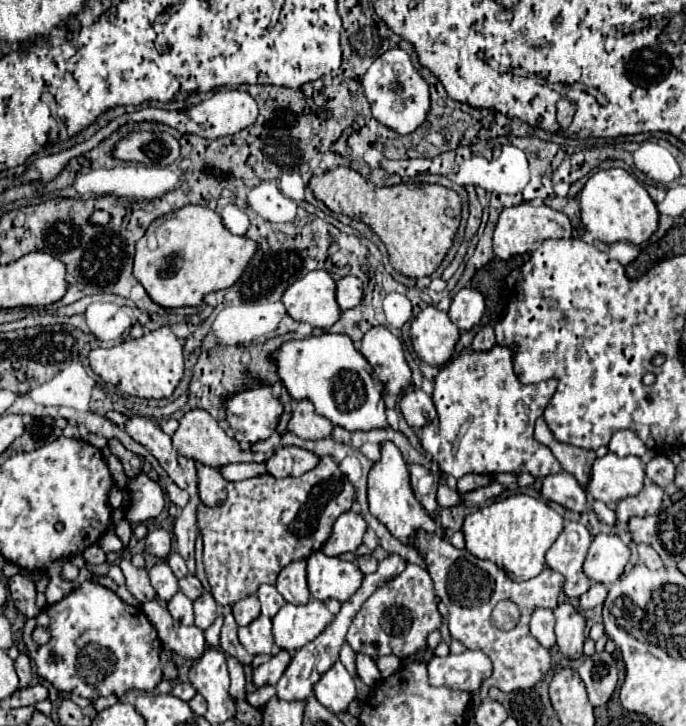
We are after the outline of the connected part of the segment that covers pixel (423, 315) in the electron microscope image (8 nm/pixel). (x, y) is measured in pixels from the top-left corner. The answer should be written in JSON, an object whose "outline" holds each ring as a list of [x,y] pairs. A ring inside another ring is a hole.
{"outline":[[[426,306],[414,320],[410,328],[414,352],[428,366],[444,366],[456,348],[460,330],[450,322],[448,314]]]}

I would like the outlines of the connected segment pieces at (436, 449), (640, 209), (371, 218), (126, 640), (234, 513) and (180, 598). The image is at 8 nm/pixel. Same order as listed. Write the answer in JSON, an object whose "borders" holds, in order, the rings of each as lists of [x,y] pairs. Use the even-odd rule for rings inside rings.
{"borders":[[[[494,346],[488,352],[472,352],[464,350],[454,358],[450,364],[446,364],[440,374],[434,380],[434,406],[438,410],[434,434],[422,438],[420,430],[420,442],[426,452],[432,454],[432,460],[440,464],[440,470],[444,474],[450,474],[454,478],[462,478],[466,474],[498,474],[498,472],[530,472],[536,478],[550,476],[550,472],[560,472],[560,464],[550,452],[548,446],[534,440],[534,422],[538,416],[542,416],[544,408],[548,406],[552,394],[556,392],[556,380],[546,380],[538,384],[524,386],[516,378],[512,370],[512,352],[504,346]]],[[[610,168],[592,174],[584,190],[580,192],[580,206],[582,224],[594,240],[600,240],[604,244],[622,240],[642,244],[658,230],[658,210],[654,200],[650,198],[646,188],[622,168]]],[[[336,168],[314,176],[310,188],[332,212],[368,224],[384,242],[392,268],[408,278],[430,276],[442,264],[460,226],[460,196],[444,186],[398,184],[380,188],[352,168]]],[[[90,580],[82,582],[80,588],[48,606],[36,618],[30,618],[24,626],[24,642],[30,658],[36,662],[38,676],[60,692],[72,692],[94,700],[110,694],[122,696],[128,690],[152,692],[162,680],[162,642],[146,614],[138,606],[122,602],[112,590]],[[38,624],[52,628],[52,640],[48,644],[38,646],[32,640],[32,632]],[[52,650],[62,658],[56,664],[50,662]]],[[[326,456],[318,466],[300,478],[274,478],[270,474],[256,476],[242,482],[228,484],[228,498],[224,504],[208,508],[198,506],[198,526],[204,540],[204,568],[212,586],[212,596],[220,606],[232,606],[238,600],[256,594],[260,584],[276,584],[278,572],[294,560],[308,558],[328,540],[336,518],[350,510],[354,500],[354,486],[340,472],[338,464]]],[[[178,592],[170,602],[168,602],[168,612],[172,618],[180,624],[194,624],[194,614],[192,614],[192,600],[186,598],[182,592]]]]}

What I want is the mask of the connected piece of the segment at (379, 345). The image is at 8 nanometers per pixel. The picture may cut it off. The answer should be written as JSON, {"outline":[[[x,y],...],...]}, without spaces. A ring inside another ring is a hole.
{"outline":[[[376,326],[362,338],[360,352],[372,364],[374,374],[384,384],[382,396],[386,408],[394,408],[402,390],[412,382],[412,370],[406,364],[402,342],[386,326]]]}

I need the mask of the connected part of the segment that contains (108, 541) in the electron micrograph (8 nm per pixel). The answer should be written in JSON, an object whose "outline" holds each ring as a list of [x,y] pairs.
{"outline":[[[108,532],[108,534],[104,534],[104,538],[100,540],[98,546],[108,554],[108,552],[118,552],[122,548],[122,542],[114,532]]]}

